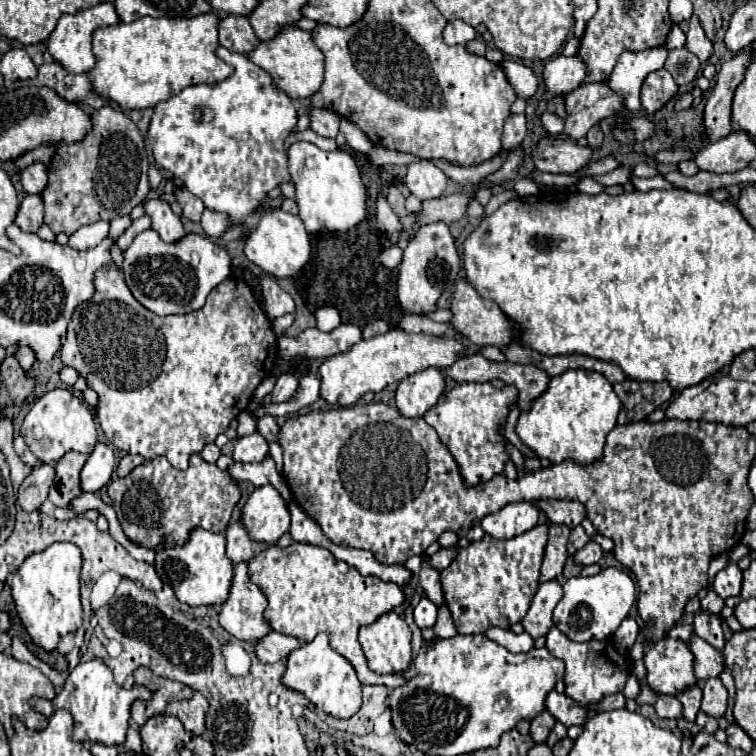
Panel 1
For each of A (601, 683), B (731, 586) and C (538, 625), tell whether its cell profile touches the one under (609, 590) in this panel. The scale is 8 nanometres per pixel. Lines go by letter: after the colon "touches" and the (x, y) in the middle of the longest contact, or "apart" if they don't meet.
A: touches (578, 641)
B: apart
C: touches (556, 605)

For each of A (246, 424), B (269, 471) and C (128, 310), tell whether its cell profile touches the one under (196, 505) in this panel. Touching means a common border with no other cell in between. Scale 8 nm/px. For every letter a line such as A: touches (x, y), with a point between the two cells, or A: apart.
A: apart
B: touches (231, 477)
C: touches (170, 462)

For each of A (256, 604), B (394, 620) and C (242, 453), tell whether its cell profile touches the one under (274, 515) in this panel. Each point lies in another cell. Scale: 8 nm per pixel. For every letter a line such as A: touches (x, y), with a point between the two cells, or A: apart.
A: apart
B: apart
C: apart

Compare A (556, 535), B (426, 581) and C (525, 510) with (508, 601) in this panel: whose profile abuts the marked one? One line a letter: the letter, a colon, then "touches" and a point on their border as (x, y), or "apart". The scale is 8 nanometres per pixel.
A: touches (544, 553)
B: touches (441, 588)
C: touches (514, 536)

